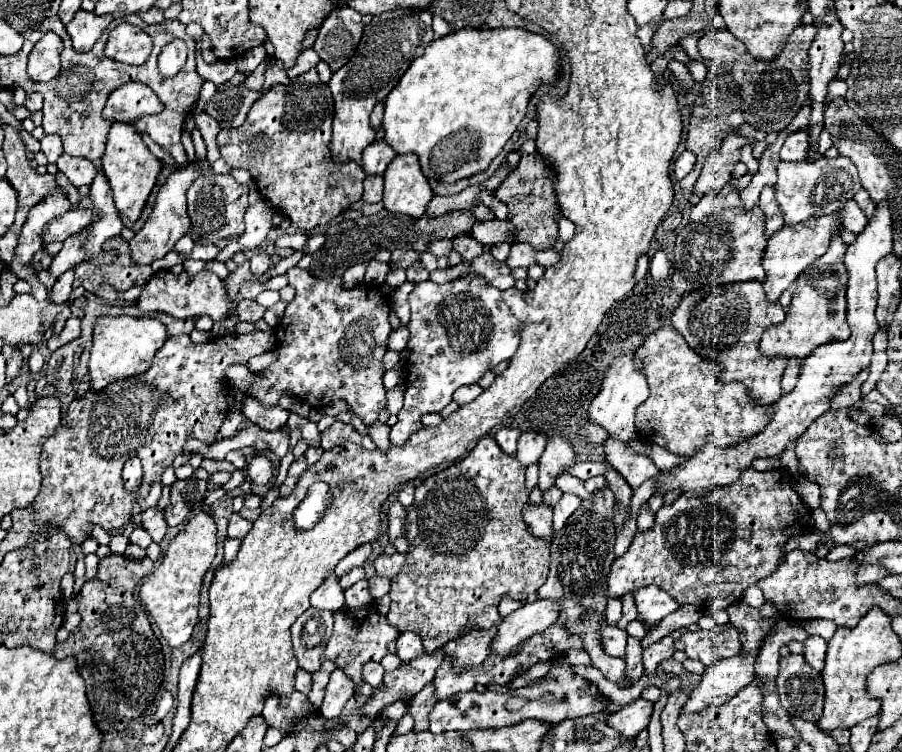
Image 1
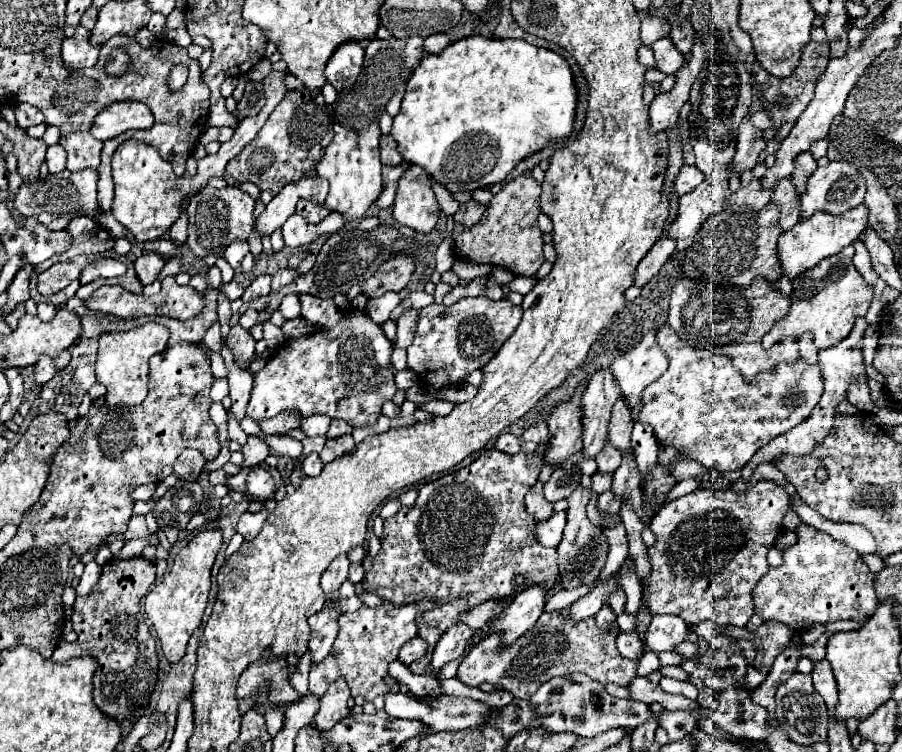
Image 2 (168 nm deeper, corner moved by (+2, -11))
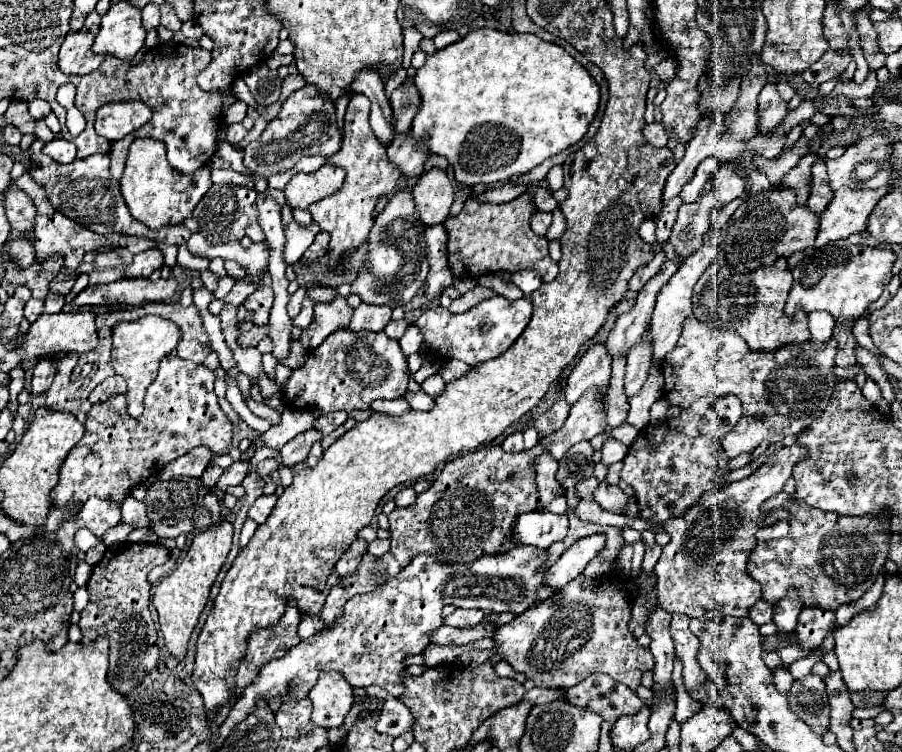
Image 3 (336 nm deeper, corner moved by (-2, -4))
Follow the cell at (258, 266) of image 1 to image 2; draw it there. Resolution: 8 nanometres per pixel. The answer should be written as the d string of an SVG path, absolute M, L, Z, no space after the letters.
M259 274L243 292L243 300L245 302L251 302L259 296L265 296L269 294L269 288L271 288L271 276L269 274Z

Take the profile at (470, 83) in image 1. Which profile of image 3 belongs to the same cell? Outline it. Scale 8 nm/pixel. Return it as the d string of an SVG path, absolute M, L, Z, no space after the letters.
M475 29L475 31L467 33L461 41L433 53L431 57L427 57L425 65L417 71L415 85L421 91L421 107L419 107L417 117L413 119L413 127L411 127L413 135L417 135L417 137L429 135L429 141L427 141L429 153L437 153L437 155L447 157L447 161L453 165L457 181L463 181L467 185L483 183L487 187L517 179L517 177L529 173L531 169L535 169L537 165L541 165L545 159L549 159L549 157L569 149L571 145L579 143L585 137L587 127L589 127L589 123L593 121L593 117L595 117L595 113L599 109L599 97L601 97L599 95L599 85L589 75L589 71L583 65L579 65L563 47L559 47L555 43L547 43L547 41L539 39L537 35L503 33L503 31L495 31L495 29Z

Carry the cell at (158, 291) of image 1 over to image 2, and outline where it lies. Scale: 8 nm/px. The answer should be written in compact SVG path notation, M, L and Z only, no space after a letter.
M167 276L161 282L161 292L155 296L135 296L127 290L123 290L121 286L101 286L99 290L93 292L93 296L89 300L85 300L85 306L97 312L105 312L105 314L113 314L117 318L137 318L137 316L167 316L167 318L175 318L175 320L189 320L195 318L203 306L205 306L205 296L201 292L197 292L191 286L179 286L173 276Z

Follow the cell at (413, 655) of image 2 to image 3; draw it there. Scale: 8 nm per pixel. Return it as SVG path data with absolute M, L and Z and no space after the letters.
M479 623L469 629L443 625L441 629L437 629L437 633L433 633L433 643L437 643L437 645L467 645L477 639L493 637L497 629L499 629L497 625L485 625L485 623Z

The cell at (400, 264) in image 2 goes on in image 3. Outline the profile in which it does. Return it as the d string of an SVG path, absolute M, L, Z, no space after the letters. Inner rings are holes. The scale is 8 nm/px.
M411 189L397 191L385 205L385 209L377 215L369 237L367 237L367 253L369 253L369 271L357 277L351 283L351 293L359 295L367 305L387 305L391 301L409 303L419 289L425 285L425 277L429 271L427 253L425 253L425 225L417 215L415 201ZM377 279L387 281L385 287L377 287Z

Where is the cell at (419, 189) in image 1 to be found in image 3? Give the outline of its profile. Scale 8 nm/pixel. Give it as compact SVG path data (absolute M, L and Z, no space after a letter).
M431 169L413 187L413 197L421 221L433 227L449 217L455 201L455 187L443 169Z

